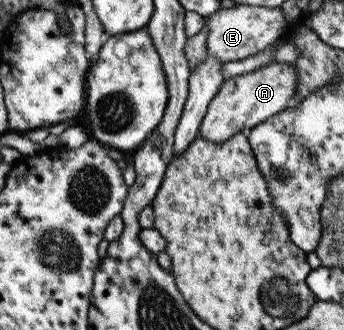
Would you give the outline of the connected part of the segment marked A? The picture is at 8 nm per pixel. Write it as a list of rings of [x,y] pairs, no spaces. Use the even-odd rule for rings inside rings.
[[[270,62],[258,70],[226,79],[208,106],[199,136],[208,142],[222,144],[243,129],[254,129],[274,114],[284,111],[296,95],[298,75],[293,64]]]

